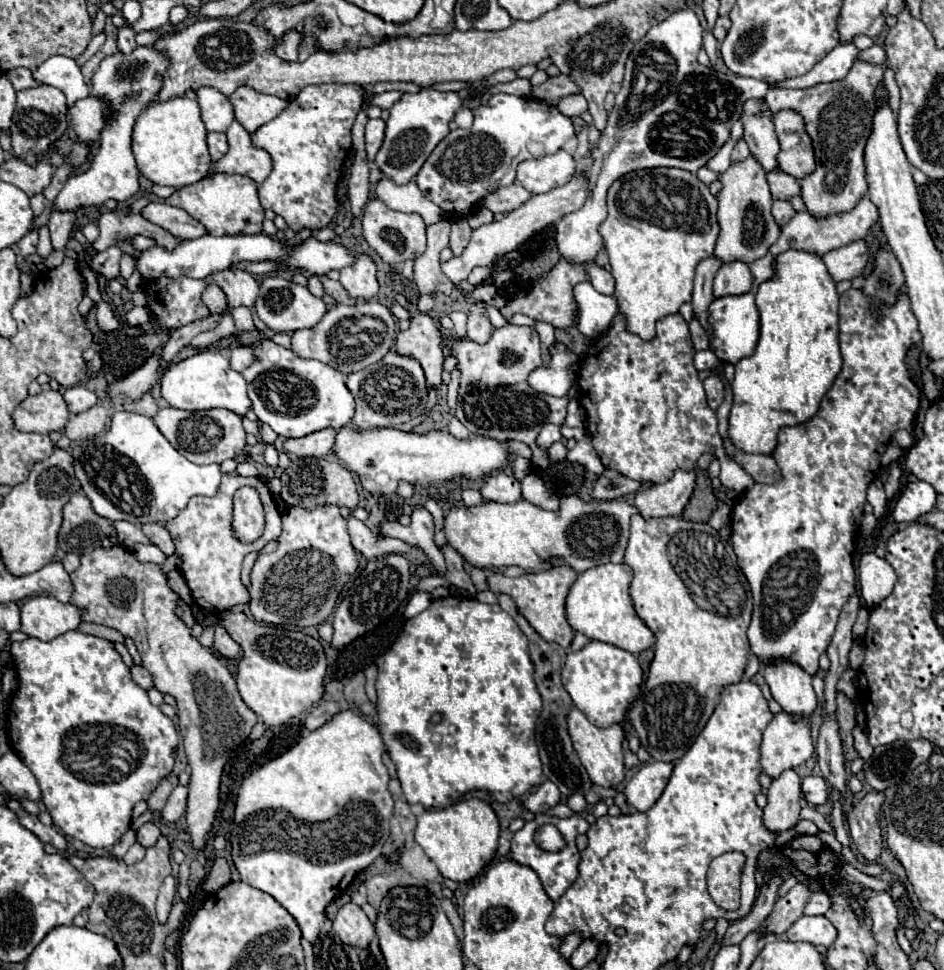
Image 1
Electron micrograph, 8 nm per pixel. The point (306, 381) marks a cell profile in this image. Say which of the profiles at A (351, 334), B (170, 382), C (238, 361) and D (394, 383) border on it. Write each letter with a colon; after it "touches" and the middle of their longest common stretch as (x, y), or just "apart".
A: touches (318, 360)
B: touches (246, 390)
C: touches (250, 361)
D: touches (353, 397)

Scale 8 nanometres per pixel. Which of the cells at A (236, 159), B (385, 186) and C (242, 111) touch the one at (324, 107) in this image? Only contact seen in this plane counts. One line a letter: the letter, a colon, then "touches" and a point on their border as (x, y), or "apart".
A: touches (267, 153)
B: apart
C: touches (271, 119)

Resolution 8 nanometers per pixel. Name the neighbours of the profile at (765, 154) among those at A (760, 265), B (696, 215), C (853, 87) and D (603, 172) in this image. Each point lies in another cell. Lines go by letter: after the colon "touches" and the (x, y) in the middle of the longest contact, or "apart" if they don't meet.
A: apart
B: apart
C: touches (768, 106)
D: touches (745, 102)

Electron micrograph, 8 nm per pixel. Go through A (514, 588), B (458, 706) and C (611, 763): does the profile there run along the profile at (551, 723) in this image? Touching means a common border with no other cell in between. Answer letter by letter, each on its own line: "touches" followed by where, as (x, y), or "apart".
A: touches (529, 622)
B: touches (533, 681)
C: touches (575, 748)

